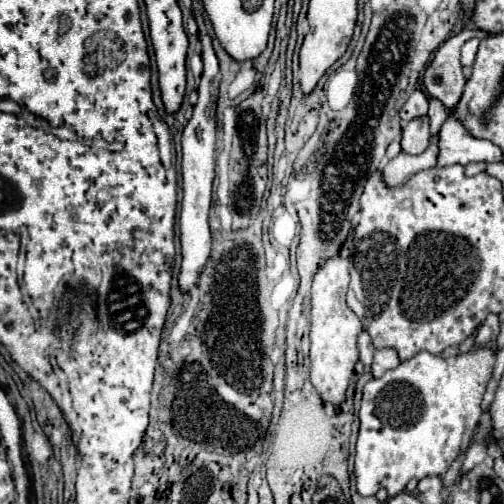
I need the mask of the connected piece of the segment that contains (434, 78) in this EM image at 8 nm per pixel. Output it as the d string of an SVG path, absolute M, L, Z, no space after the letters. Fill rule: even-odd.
M462 30L460 34L448 38L434 54L430 66L422 76L424 92L430 98L438 98L446 108L454 108L464 92L466 78L462 74L460 64L460 48L470 38L484 38L484 32L478 30Z

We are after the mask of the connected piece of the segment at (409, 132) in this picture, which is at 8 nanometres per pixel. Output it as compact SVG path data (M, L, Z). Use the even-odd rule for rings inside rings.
M428 116L416 118L412 122L402 124L402 152L406 154L420 154L430 144L430 130L428 130Z

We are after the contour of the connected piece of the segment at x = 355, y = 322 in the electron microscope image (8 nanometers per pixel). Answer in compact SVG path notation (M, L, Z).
M342 256L328 258L320 264L312 280L312 326L310 326L310 380L324 402L338 406L344 402L348 382L358 362L356 338L362 332L360 318L346 306L350 282L348 262Z

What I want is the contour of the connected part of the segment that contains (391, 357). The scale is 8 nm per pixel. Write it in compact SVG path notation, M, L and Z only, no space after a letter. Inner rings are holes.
M392 348L376 350L374 362L372 362L372 376L374 376L374 378L380 378L386 370L396 368L396 364L400 364L396 350L392 350Z

